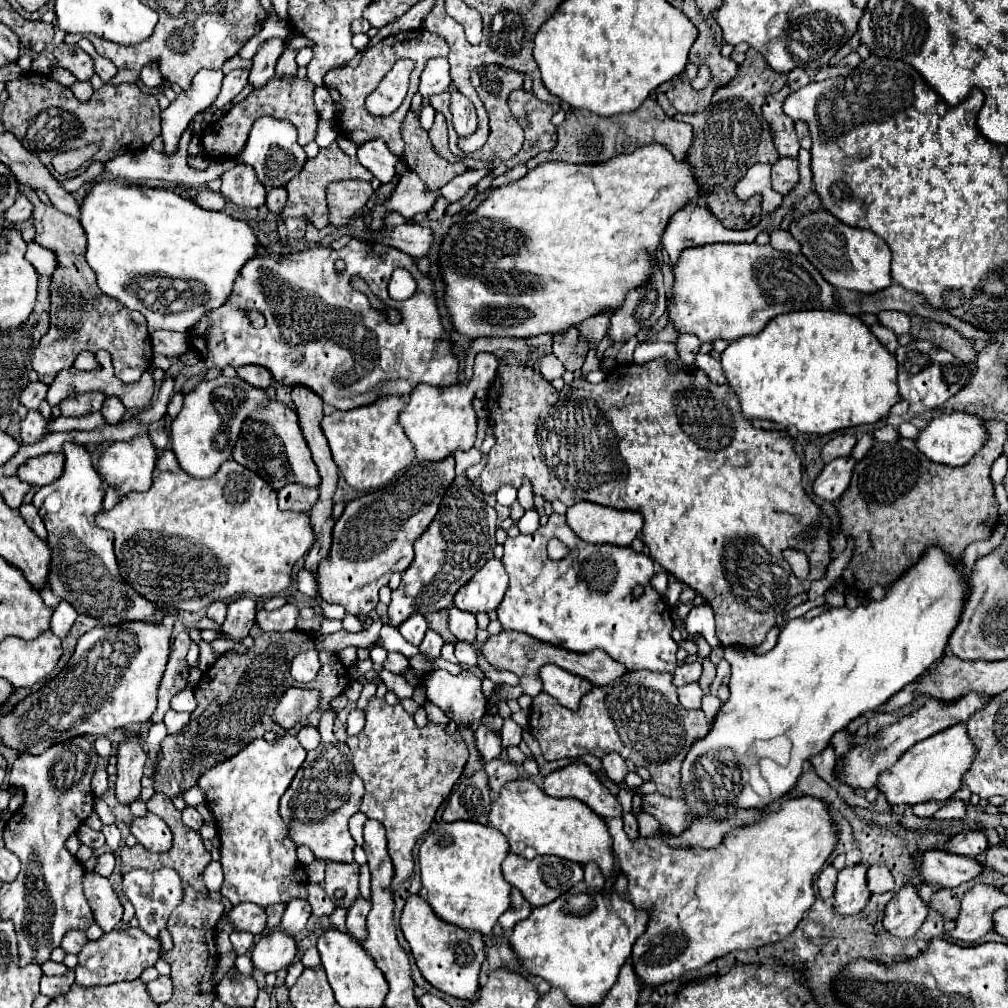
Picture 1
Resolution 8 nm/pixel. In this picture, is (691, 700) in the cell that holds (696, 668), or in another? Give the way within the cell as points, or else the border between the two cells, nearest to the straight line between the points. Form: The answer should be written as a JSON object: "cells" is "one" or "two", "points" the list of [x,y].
{"cells":"two","points":[[678,687],[687,685],[688,683],[698,682]]}

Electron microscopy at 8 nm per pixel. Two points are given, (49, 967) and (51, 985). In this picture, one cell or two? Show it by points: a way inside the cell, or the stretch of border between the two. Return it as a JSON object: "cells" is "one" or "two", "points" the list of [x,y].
{"cells":"two","points":[[43,974],[46,974],[47,976],[61,976],[66,975],[66,973],[68,973],[71,970]]}

